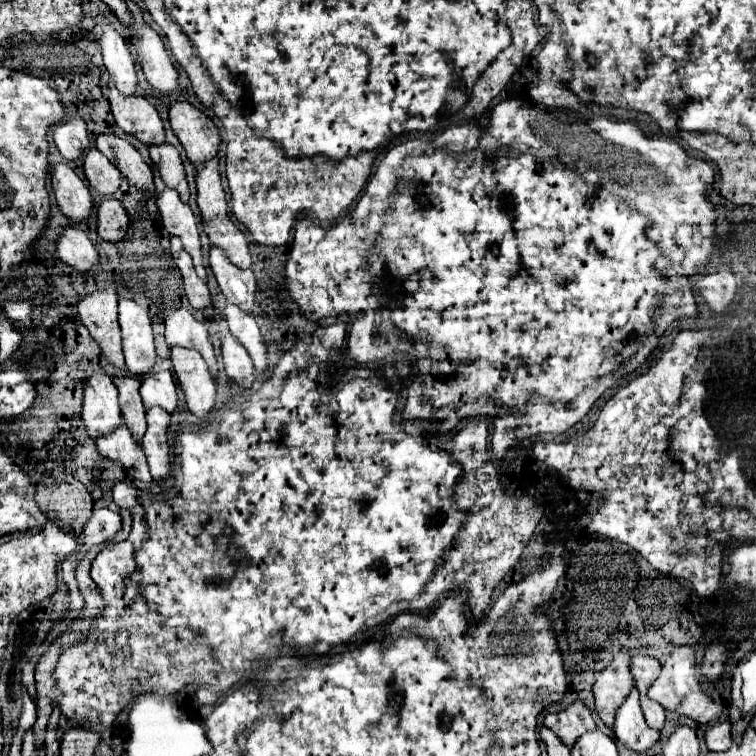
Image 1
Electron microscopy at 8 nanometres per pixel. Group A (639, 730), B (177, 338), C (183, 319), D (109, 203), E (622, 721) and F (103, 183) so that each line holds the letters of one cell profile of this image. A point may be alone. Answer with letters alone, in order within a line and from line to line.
A E
B C
D
F

